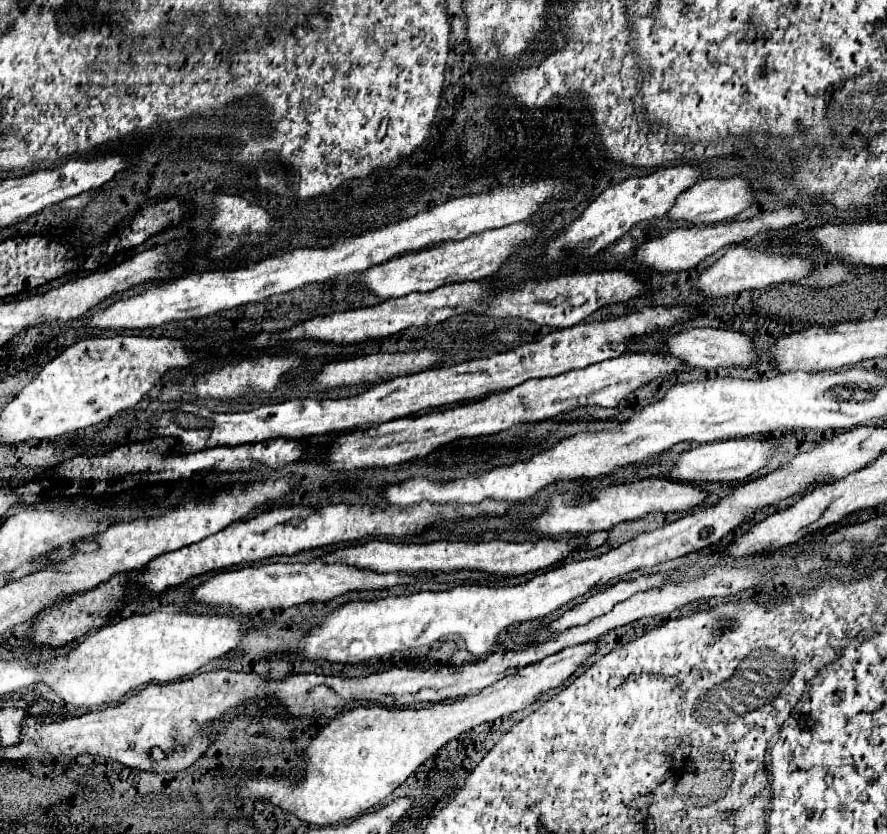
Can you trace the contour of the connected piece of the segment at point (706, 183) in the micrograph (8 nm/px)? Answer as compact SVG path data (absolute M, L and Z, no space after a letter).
M734 176L728 180L702 180L700 184L690 186L688 190L680 192L674 206L666 212L666 216L674 222L688 222L688 224L698 224L698 226L720 224L720 222L732 220L736 214L746 210L752 200L754 198L752 198L750 184L742 176Z

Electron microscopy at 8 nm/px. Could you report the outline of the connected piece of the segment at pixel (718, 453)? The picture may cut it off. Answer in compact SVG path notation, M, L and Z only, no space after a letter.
M724 440L724 442L712 442L702 444L698 448L692 448L688 452L682 452L678 456L678 462L670 468L668 474L664 474L666 480L676 480L684 484L710 484L710 482L740 482L754 474L758 468L766 466L770 454L770 442L764 440Z

